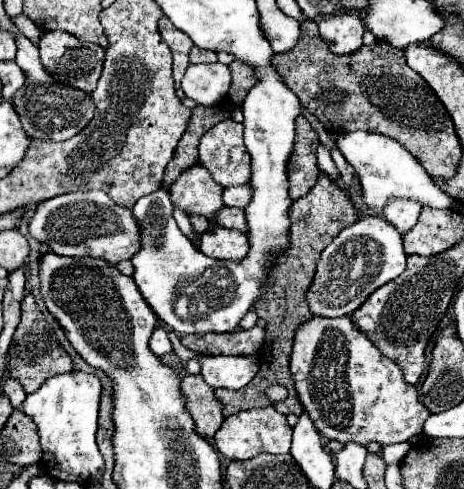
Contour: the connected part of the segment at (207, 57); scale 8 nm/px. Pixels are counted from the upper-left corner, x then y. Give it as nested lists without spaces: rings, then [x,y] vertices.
[[[192,47],[192,51],[190,51],[190,63],[214,63],[214,61],[216,61],[216,53],[214,51]]]

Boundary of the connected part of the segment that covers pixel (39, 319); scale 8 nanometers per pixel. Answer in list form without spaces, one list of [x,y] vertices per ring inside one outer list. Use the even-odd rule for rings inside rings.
[[[26,295],[22,299],[22,321],[14,333],[10,351],[10,377],[20,381],[20,385],[24,387],[24,391],[30,395],[34,393],[46,379],[58,375],[58,373],[68,373],[72,371],[72,357],[62,349],[62,345],[58,343],[56,335],[52,333],[52,329],[48,327],[44,315],[40,313],[34,295]]]

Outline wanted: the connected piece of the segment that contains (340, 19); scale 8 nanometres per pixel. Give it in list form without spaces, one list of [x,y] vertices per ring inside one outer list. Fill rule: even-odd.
[[[356,13],[324,17],[320,23],[320,35],[336,55],[348,55],[362,47],[364,25]]]

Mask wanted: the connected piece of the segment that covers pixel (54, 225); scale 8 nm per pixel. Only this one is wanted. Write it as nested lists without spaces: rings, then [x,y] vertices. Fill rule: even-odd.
[[[104,191],[64,193],[62,197],[42,201],[30,219],[28,231],[56,255],[100,257],[110,265],[130,259],[140,249],[138,225],[132,211],[116,205]]]

